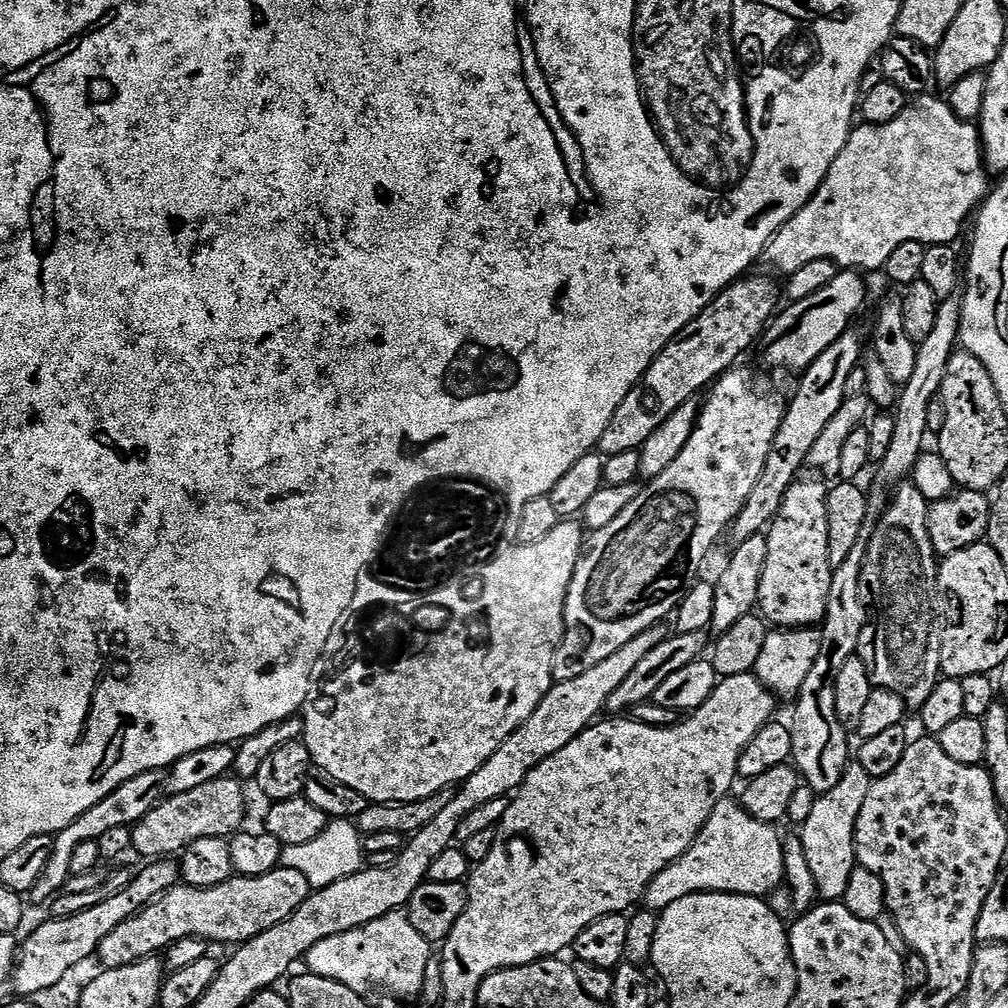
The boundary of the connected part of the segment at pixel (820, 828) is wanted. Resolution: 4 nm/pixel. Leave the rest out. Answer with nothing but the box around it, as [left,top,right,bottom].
[798,763,873,902]

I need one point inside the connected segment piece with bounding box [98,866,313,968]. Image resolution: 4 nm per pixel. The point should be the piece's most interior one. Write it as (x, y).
(241, 908)

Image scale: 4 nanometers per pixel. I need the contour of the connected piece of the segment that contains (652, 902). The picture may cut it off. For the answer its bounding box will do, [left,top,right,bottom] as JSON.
[643,799,784,909]

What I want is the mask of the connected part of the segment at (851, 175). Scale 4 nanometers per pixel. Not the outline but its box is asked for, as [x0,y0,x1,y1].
[763,94,990,274]

